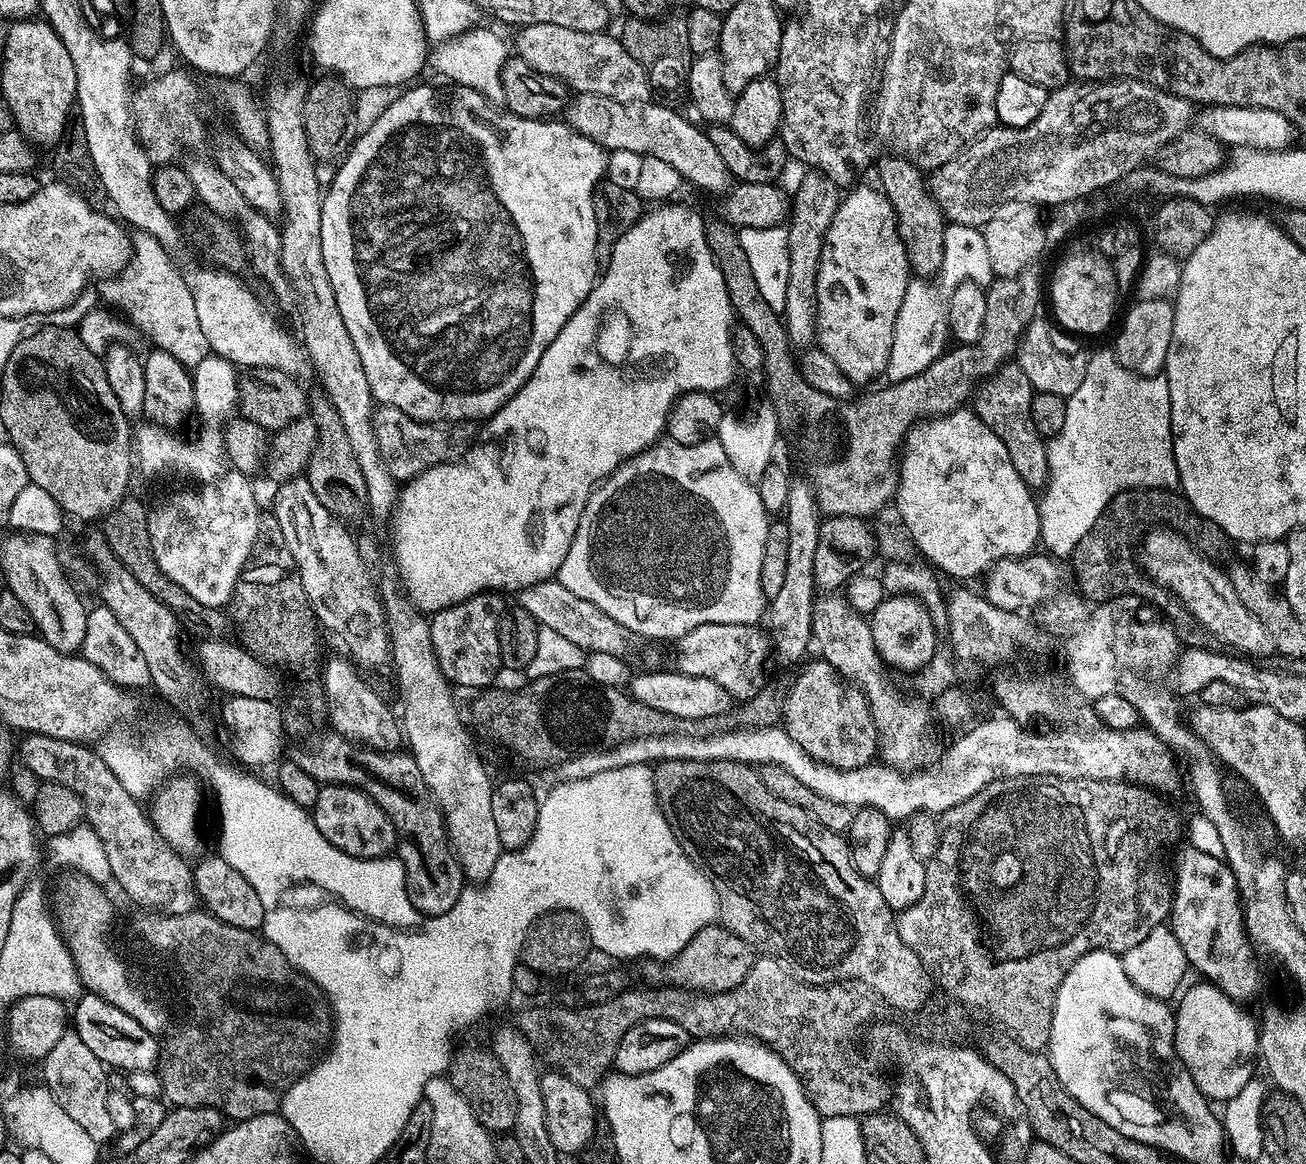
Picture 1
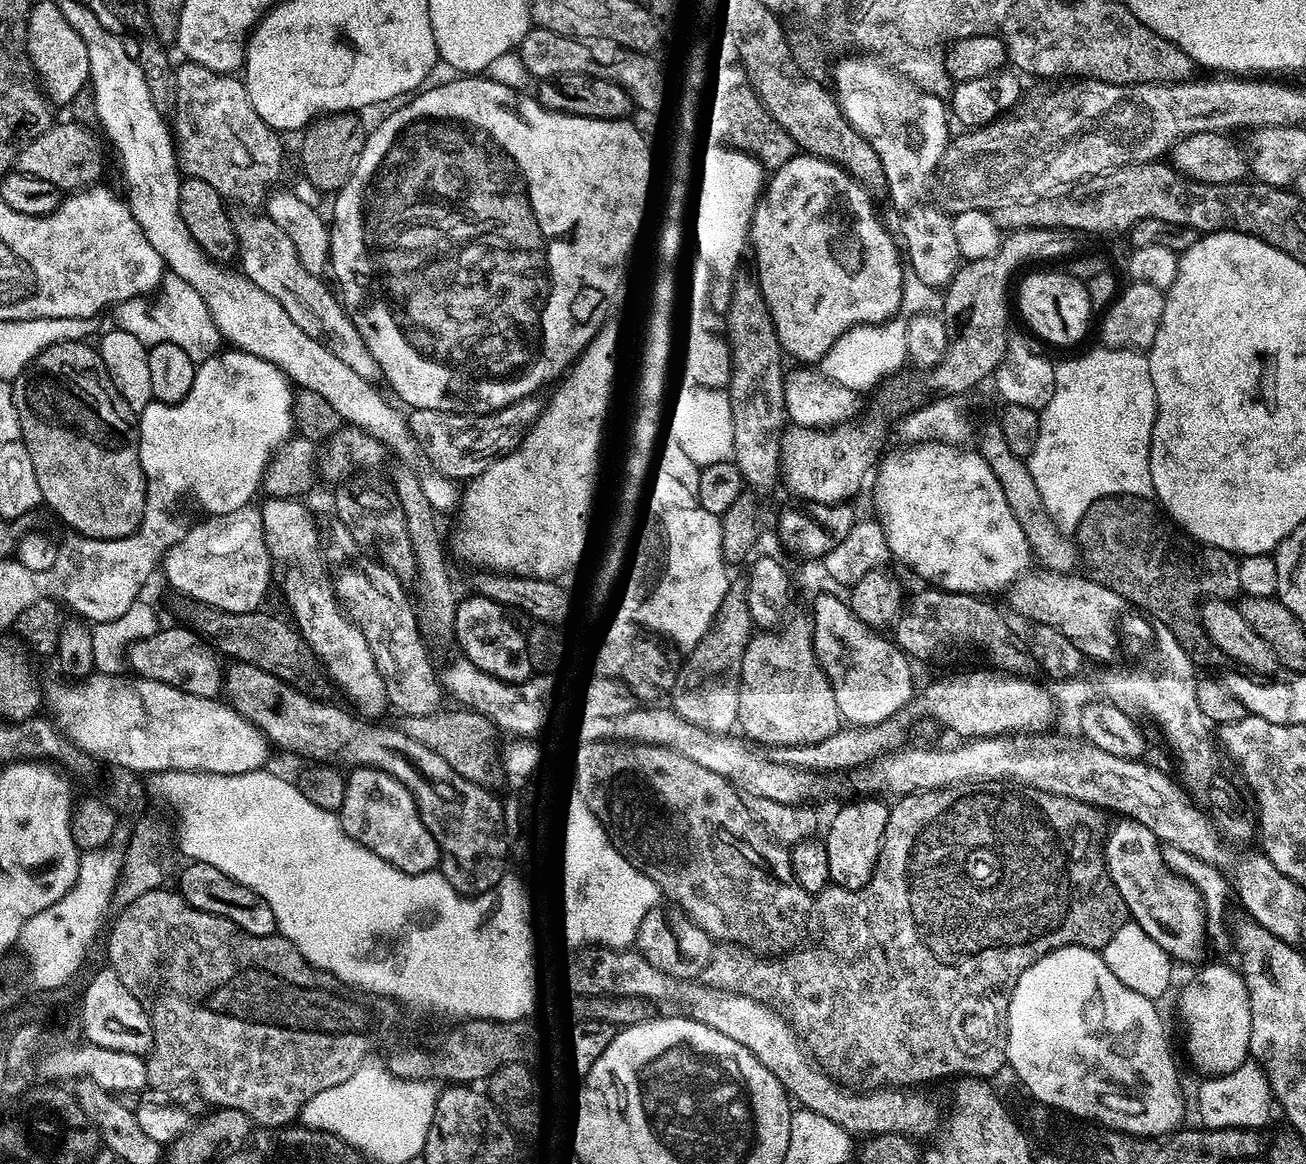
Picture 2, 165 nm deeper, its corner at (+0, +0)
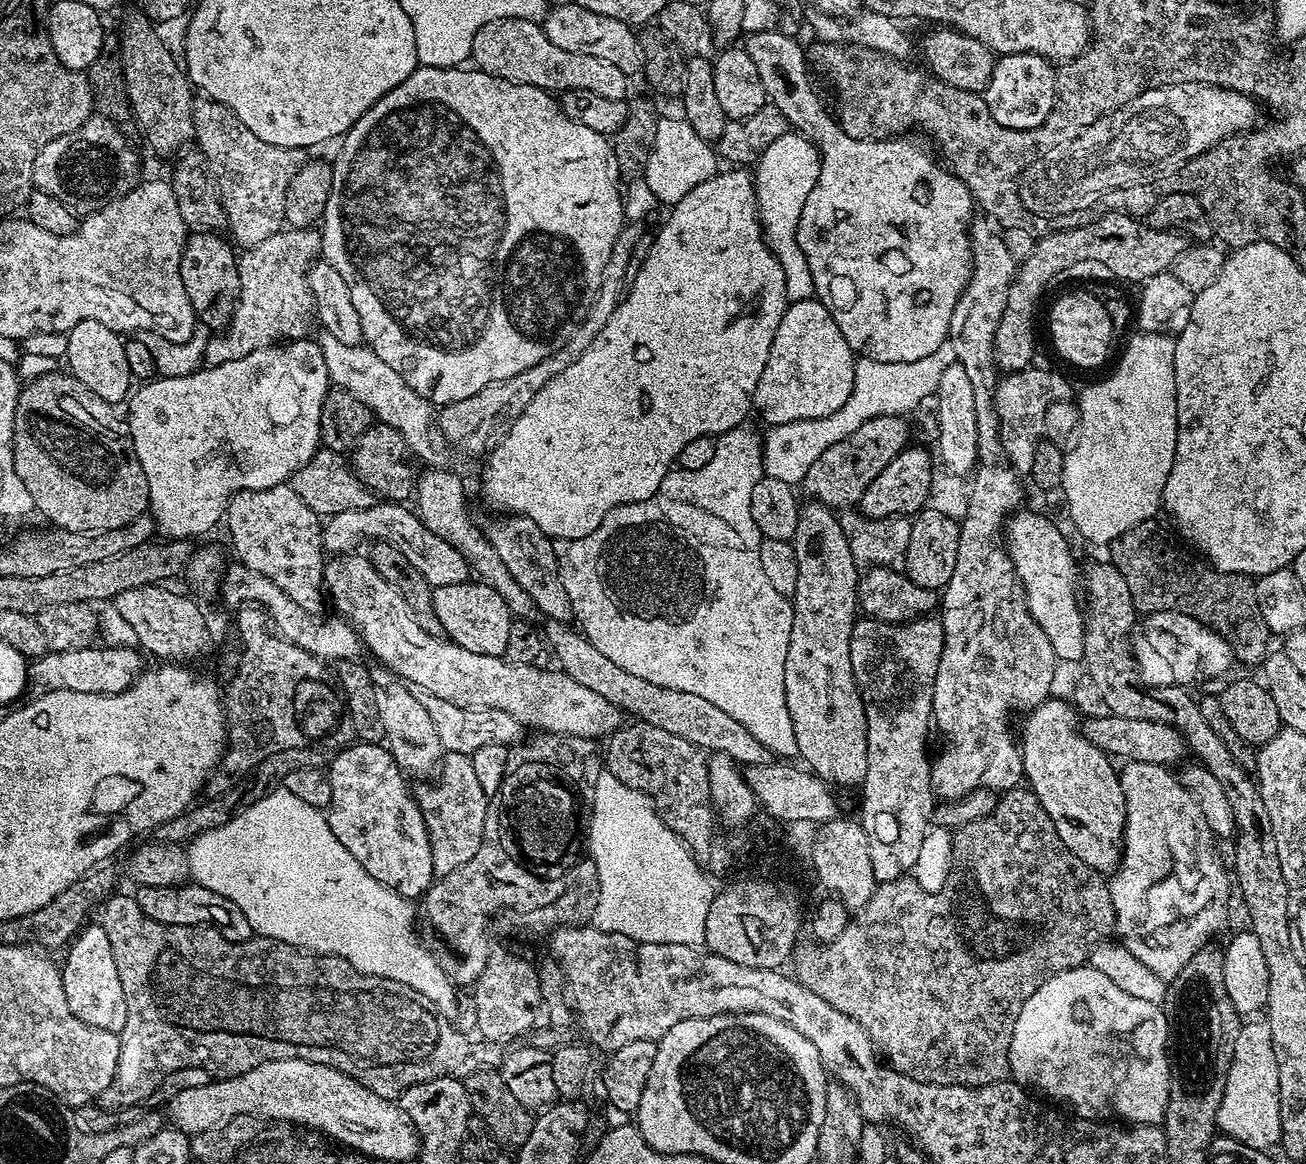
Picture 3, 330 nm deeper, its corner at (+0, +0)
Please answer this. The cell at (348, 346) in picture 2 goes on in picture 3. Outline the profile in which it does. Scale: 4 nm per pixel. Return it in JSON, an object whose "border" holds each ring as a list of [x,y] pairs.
{"border":[[[327,334],[321,337],[318,343],[322,358],[326,358],[329,381],[335,387],[345,388],[350,394],[354,394],[354,398],[366,405],[379,423],[398,430],[398,434],[402,434],[402,438],[408,443],[409,453],[417,461],[425,460],[425,465],[433,468],[445,467],[449,463],[450,445],[434,423],[433,405],[426,398],[414,394],[414,390],[406,386],[406,378],[402,378],[402,374],[395,372],[391,366],[386,366],[386,362],[382,362],[382,358],[378,358],[378,354],[374,354],[363,343],[338,342],[338,338]]]}

